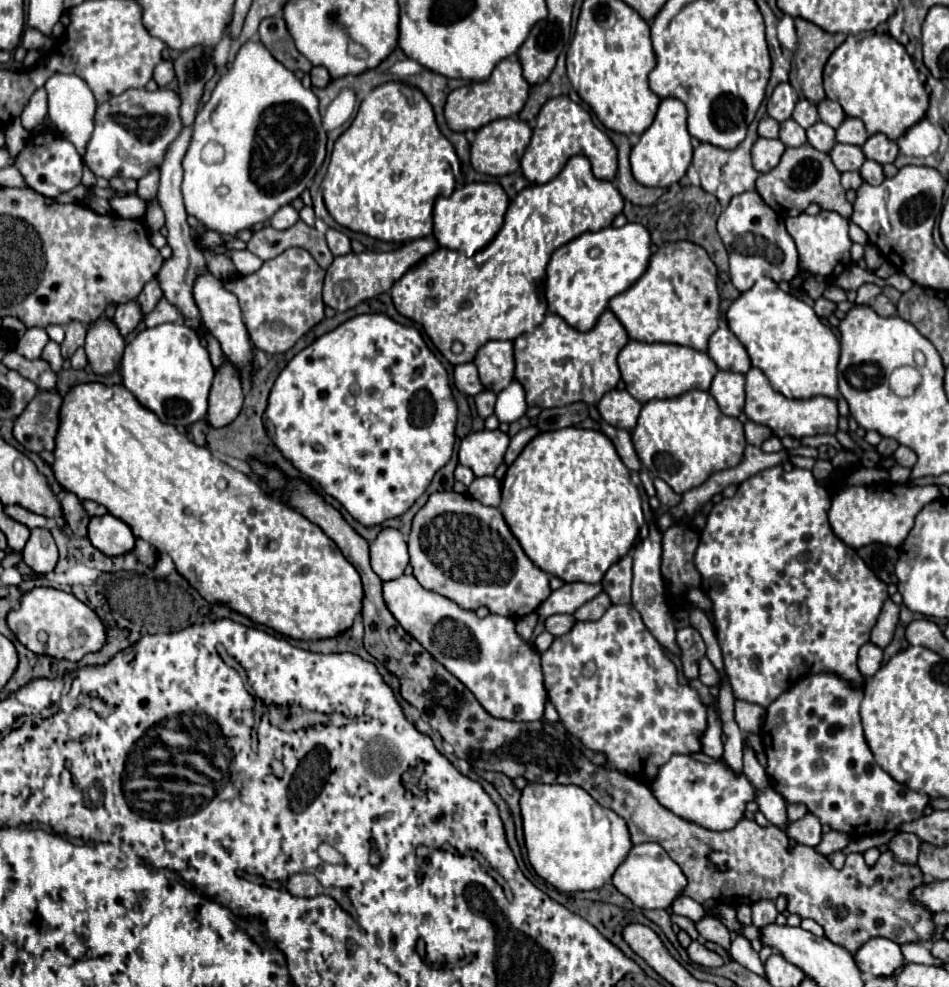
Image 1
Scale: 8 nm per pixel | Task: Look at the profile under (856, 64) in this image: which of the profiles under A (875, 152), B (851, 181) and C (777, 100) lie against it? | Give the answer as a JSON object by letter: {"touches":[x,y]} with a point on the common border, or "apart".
{"A":{"touches":[884,134]},"B":"apart","C":"apart"}

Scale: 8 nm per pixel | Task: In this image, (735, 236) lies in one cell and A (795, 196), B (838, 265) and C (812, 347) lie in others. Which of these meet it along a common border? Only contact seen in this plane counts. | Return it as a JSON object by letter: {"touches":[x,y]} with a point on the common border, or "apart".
{"A":{"touches":[768,205]},"B":{"touches":[798,255]},"C":{"touches":[749,288]}}

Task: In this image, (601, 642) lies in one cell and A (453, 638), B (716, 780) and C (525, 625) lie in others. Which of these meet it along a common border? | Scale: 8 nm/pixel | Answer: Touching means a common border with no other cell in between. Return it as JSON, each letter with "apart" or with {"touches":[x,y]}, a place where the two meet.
{"A":{"touches":[542,676]},"B":{"touches":[665,762]},"C":"apart"}

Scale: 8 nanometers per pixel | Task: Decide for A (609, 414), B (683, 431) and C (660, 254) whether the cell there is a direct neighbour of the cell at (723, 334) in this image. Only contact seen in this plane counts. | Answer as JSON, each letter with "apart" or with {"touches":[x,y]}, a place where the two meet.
{"A":"apart","B":"apart","C":{"touches":[711,334]}}

